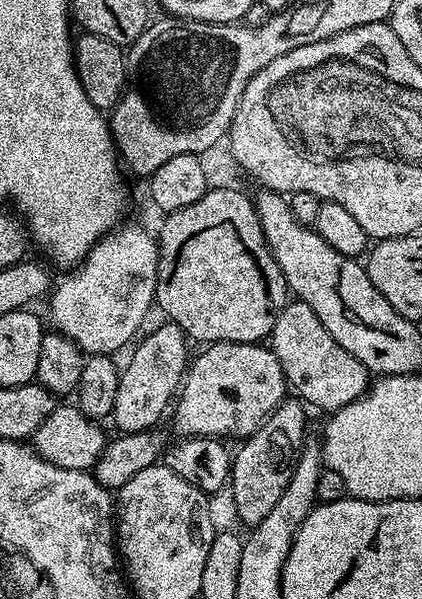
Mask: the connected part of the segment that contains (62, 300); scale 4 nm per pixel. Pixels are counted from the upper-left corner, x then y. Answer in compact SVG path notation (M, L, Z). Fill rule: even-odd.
M124 224L113 230L111 234L104 235L87 258L69 273L72 275L62 279L57 286L55 283L54 289L47 295L49 318L47 321L50 326L52 321L51 329L55 333L65 334L70 340L74 340L74 344L78 344L78 348L84 351L85 355L115 355L115 350L122 349L132 337L135 339L141 333L140 325L143 324L148 309L153 309L156 300L156 273L159 259L158 238L153 231L151 234L140 226Z

